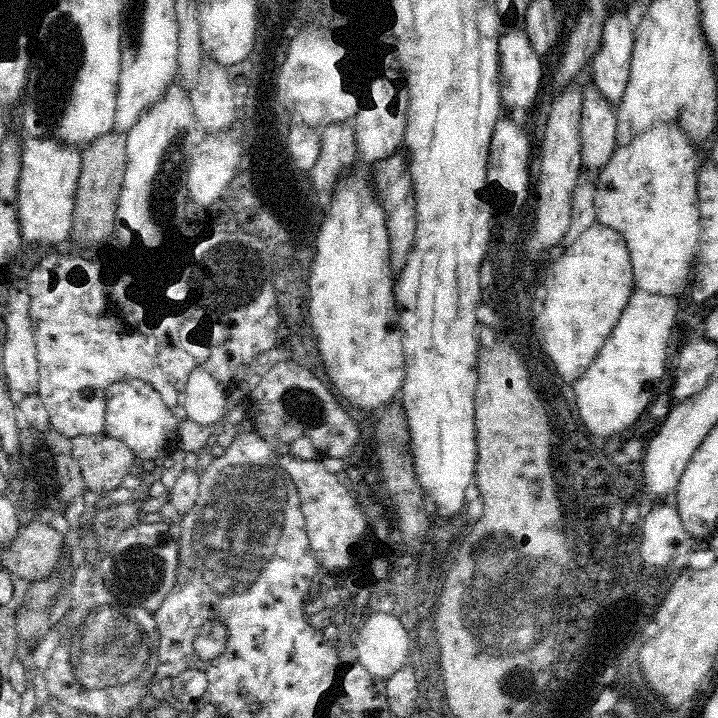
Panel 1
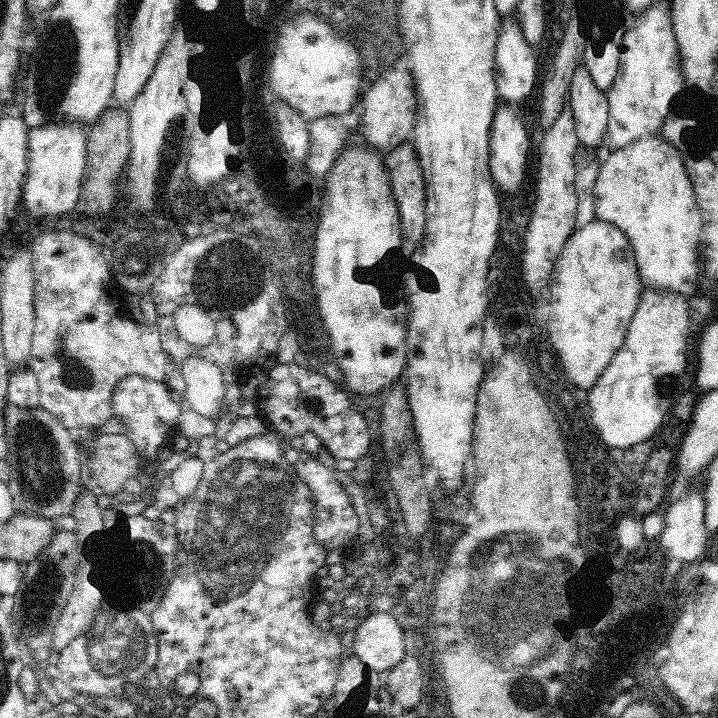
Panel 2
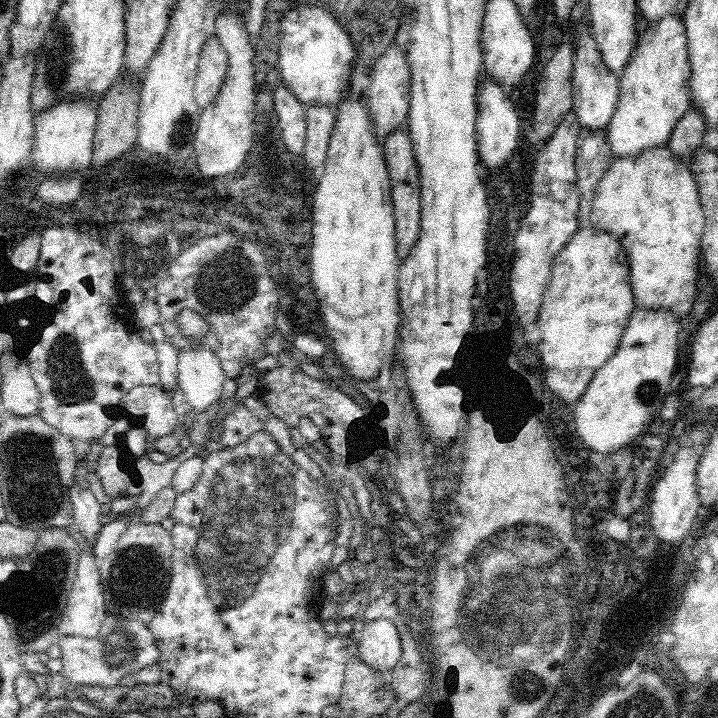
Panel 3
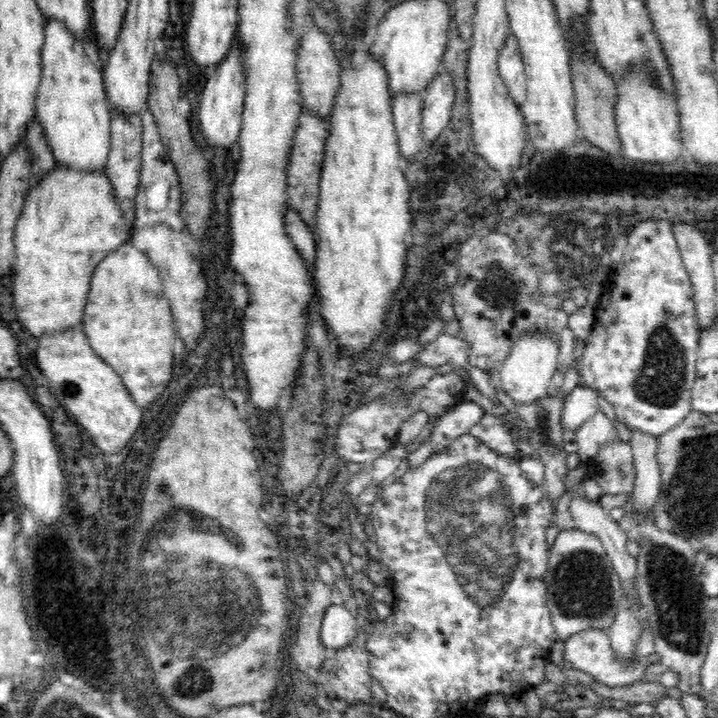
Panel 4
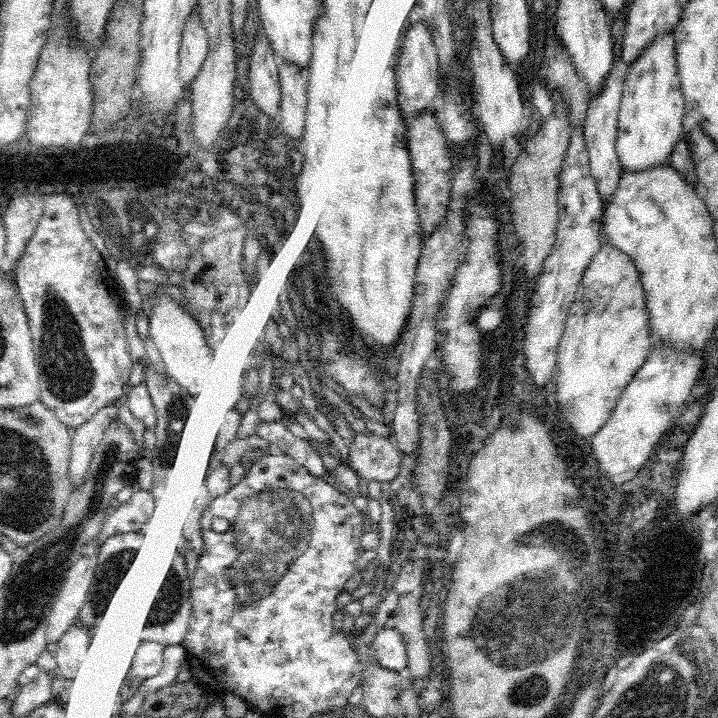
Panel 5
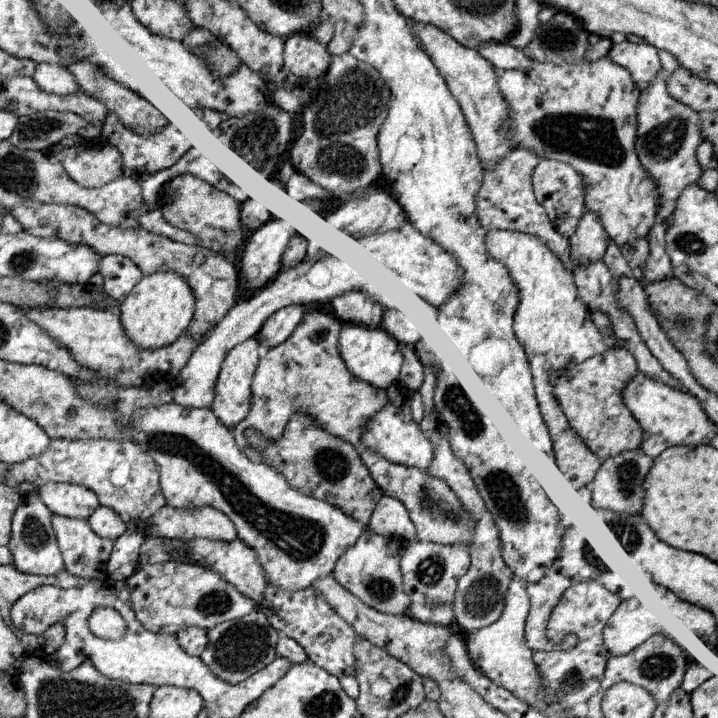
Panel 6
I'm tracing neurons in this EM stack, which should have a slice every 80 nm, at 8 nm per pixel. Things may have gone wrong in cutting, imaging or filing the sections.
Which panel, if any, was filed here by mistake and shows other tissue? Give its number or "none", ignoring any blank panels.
6

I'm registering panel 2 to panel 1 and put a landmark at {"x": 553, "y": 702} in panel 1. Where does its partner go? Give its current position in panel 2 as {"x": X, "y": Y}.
{"x": 562, "y": 714}

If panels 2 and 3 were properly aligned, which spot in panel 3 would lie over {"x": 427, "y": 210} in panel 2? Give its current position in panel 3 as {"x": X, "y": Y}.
{"x": 417, "y": 215}

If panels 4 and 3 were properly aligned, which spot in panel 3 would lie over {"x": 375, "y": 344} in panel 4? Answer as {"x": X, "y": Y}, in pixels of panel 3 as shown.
{"x": 343, "y": 344}

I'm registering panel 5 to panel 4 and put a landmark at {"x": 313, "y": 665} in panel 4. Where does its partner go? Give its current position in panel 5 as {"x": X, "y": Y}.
{"x": 417, "y": 692}

